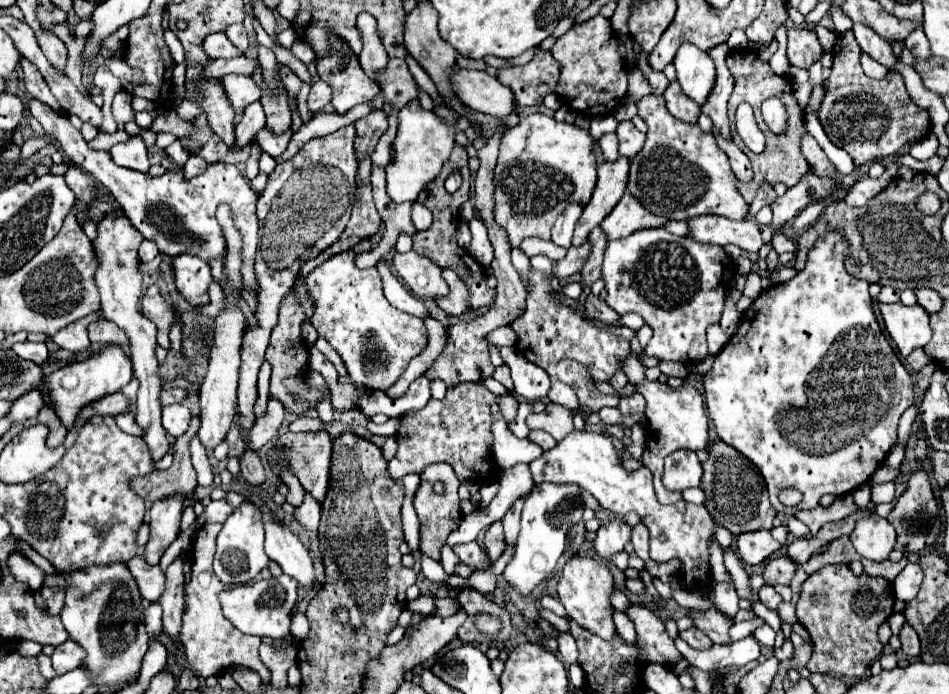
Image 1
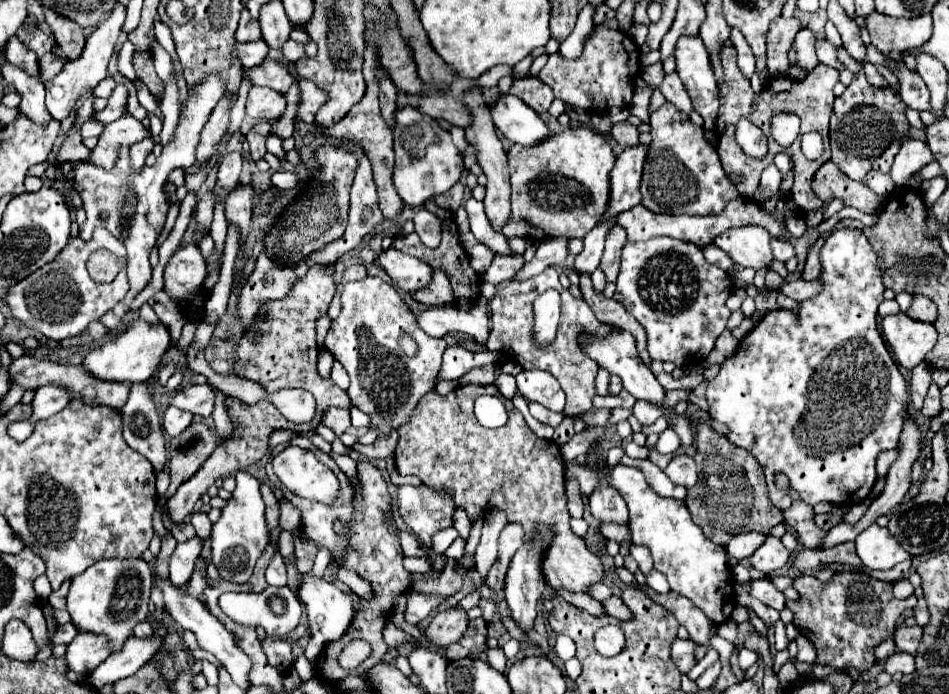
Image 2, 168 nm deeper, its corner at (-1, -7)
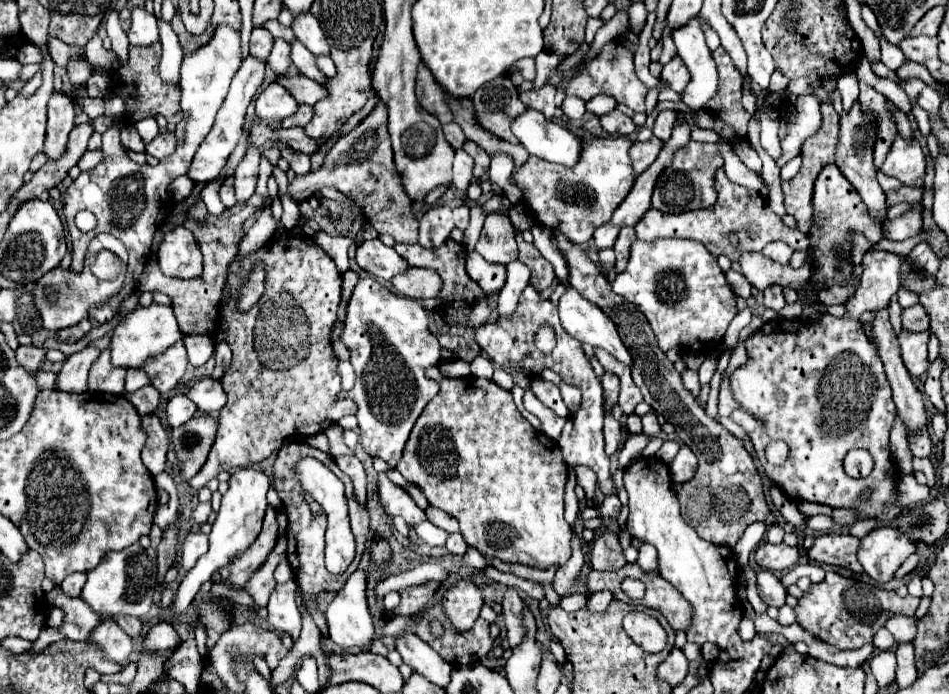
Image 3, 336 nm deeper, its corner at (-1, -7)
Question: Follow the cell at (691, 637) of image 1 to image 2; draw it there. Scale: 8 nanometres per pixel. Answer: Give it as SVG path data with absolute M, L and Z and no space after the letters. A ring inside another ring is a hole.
M674 639L672 643L672 657L678 665L680 673L688 673L696 665L696 645L690 639Z

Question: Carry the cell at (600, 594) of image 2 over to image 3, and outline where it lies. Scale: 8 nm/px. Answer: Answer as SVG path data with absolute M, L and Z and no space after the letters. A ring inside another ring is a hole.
M572 529L572 557L568 559L566 565L562 565L556 571L556 577L552 581L554 591L560 597L566 597L574 591L576 583L580 581L580 571L584 565L584 551L582 551L582 539L580 533L576 533L576 529Z

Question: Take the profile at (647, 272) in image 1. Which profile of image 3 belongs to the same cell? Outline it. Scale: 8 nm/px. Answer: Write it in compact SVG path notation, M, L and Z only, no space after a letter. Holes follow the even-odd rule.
M634 241L628 267L616 275L612 289L642 309L662 351L680 347L694 353L706 353L710 347L722 343L730 321L738 313L738 297L730 289L716 257L698 241Z

